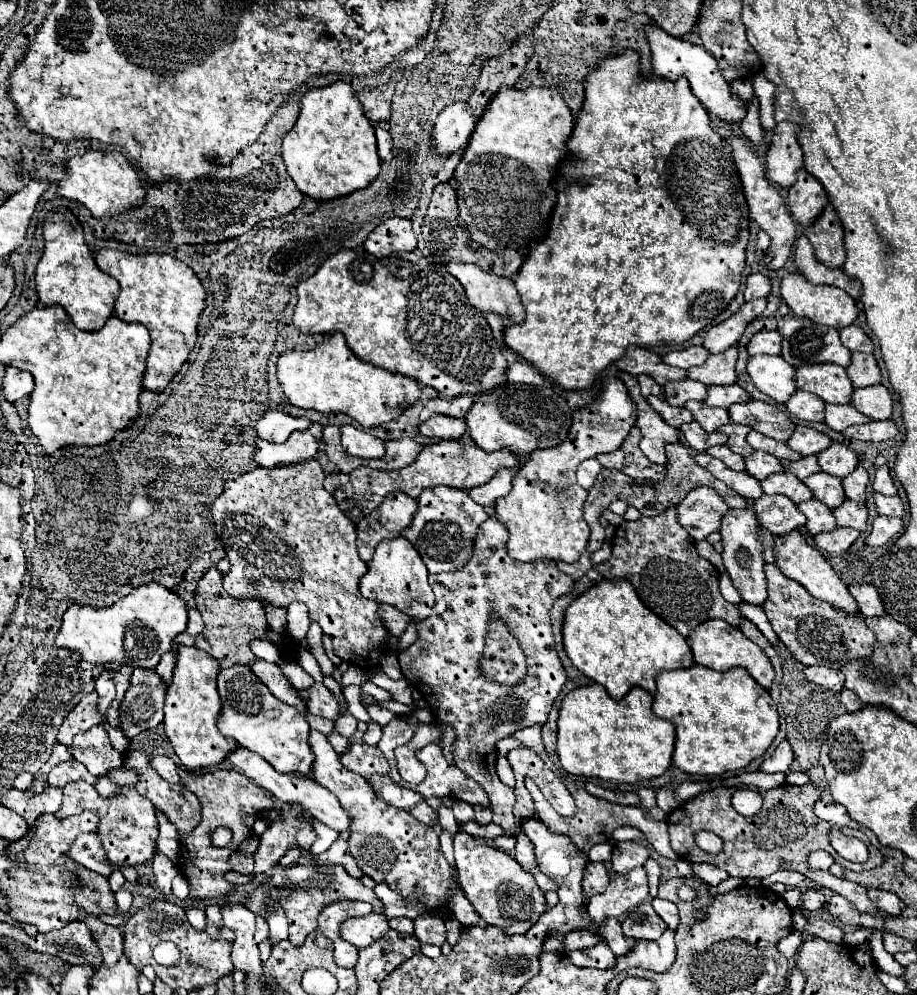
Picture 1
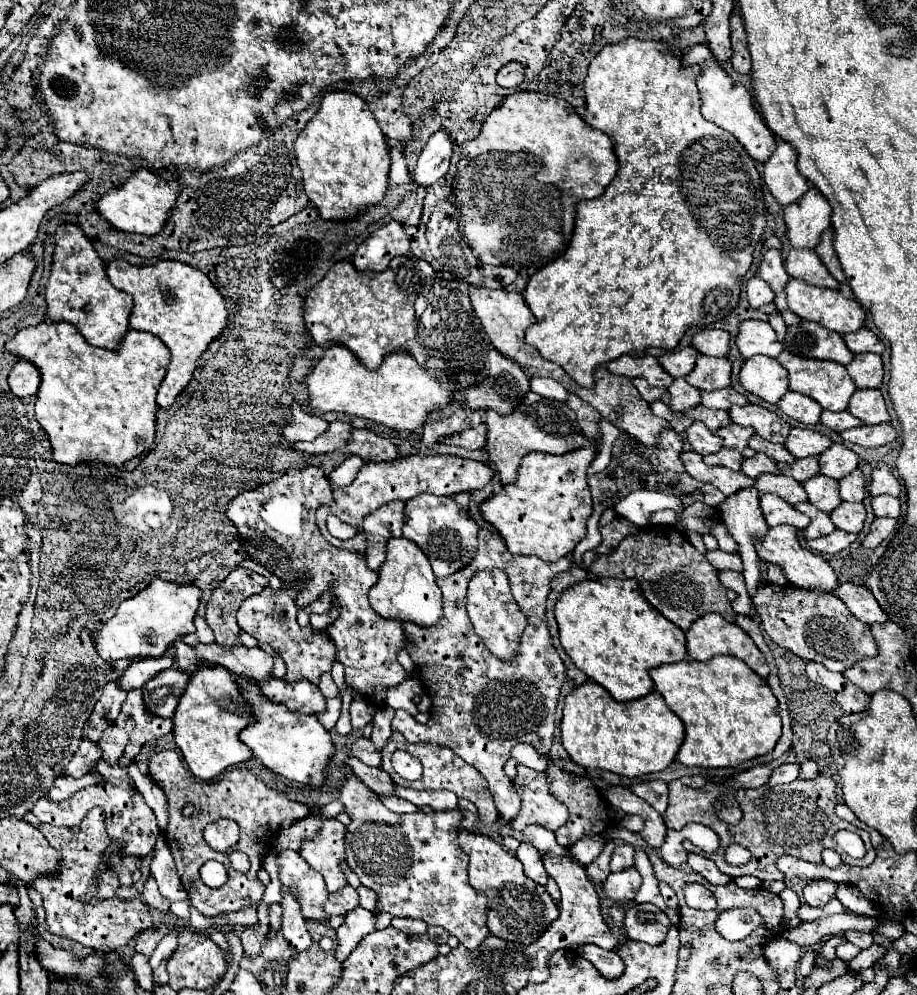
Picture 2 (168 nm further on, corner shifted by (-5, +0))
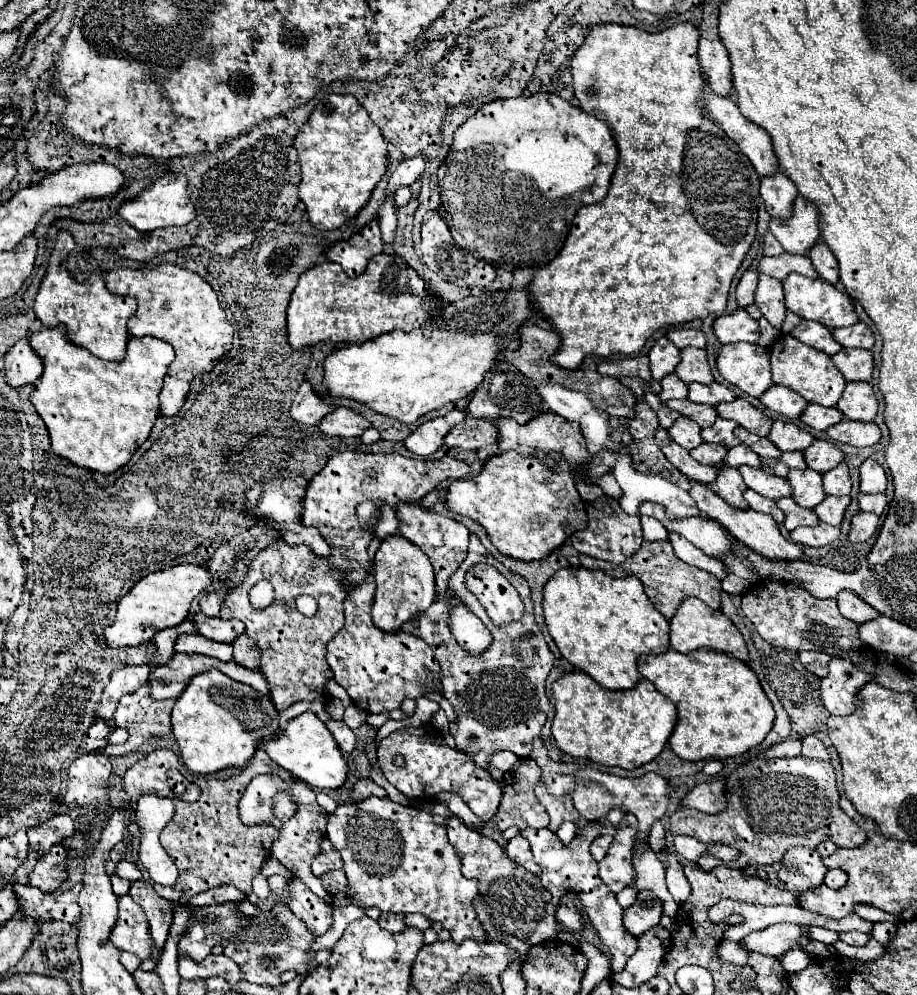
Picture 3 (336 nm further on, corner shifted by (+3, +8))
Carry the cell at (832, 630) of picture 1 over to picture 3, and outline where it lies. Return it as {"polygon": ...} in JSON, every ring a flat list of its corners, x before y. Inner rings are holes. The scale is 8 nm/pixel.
{"polygon":[[766,583,764,589,750,589,742,595,740,603,744,615,754,623,764,641,790,651,824,651,830,657,838,657,844,651,862,649,858,625,844,619,838,611,836,599,816,599,810,591,792,583]]}

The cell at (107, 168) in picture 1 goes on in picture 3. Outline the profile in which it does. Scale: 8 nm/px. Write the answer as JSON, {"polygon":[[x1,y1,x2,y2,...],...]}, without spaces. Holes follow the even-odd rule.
{"polygon":[[176,173,162,175,158,181,154,181,146,189,142,189,136,199,120,203,116,213,140,233,148,233,148,231,154,231,154,229,170,227,170,225,186,225,196,217,194,205,188,199,186,177,184,175,176,175]]}

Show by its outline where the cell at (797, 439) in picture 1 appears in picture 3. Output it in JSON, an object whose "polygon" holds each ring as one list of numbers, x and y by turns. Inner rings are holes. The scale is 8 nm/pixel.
{"polygon":[[774,421,768,439,780,449,780,451,804,451,812,445,814,437,800,429,798,425,790,421]]}

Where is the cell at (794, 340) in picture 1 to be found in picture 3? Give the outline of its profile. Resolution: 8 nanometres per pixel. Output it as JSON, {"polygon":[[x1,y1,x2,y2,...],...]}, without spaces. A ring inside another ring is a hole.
{"polygon":[[802,319,792,331,790,331,792,337,796,337,798,341,802,341,804,345,810,345,818,351,824,351,826,355,836,355,840,351,840,343,836,343,832,339,832,333,830,329,826,329,822,323,818,321,806,321]]}

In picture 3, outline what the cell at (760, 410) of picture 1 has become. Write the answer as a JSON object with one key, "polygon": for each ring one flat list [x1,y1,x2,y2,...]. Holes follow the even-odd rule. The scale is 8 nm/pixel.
{"polygon":[[734,399,732,403,720,403,720,405,716,405,716,411,720,417,732,419,740,427,744,427,750,433,756,433,760,437,766,437,774,423,766,413,752,407,746,399]]}

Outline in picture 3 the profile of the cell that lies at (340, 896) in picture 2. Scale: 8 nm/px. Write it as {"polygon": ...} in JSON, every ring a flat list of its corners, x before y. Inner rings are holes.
{"polygon":[[336,849,330,853,320,853,312,863,312,871,318,877,322,877,324,873,334,871,334,869,342,869,342,859,340,859,340,853]]}

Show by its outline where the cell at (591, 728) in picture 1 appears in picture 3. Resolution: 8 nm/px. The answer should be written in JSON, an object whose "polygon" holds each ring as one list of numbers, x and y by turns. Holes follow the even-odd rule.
{"polygon":[[572,671,552,685,552,695,556,701,556,715,552,721,556,747,570,757,586,757,596,763,616,765,622,769,636,769,660,755,678,719,672,701,660,695,646,679,640,679,634,689,608,691,602,689,588,673]]}

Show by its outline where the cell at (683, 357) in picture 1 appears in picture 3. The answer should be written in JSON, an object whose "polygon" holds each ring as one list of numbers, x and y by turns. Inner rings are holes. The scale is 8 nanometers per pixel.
{"polygon":[[660,337,660,339,656,339,648,357,650,357,652,379,660,381,664,375,672,373,676,369,676,365,680,363,680,349,676,349,676,345,670,339]]}

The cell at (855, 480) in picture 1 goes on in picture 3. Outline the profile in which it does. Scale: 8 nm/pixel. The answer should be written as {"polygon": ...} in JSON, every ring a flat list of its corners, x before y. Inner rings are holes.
{"polygon":[[838,463,832,471,824,473,824,491,826,495,850,495,852,489,852,481,848,475,848,467,846,463]]}

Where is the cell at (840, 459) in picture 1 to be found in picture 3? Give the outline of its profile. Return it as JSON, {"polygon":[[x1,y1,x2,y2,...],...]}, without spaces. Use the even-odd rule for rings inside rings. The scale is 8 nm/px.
{"polygon":[[816,439,804,451,804,459,806,459,810,469,814,469,818,473,826,473,826,471,834,469,844,459,844,453,832,441,820,441,820,439]]}

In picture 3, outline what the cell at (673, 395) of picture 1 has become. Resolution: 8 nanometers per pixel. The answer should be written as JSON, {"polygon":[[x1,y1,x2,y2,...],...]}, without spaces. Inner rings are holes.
{"polygon":[[676,373,666,375,660,381,660,385,662,385,662,393,660,393,662,403,666,403,670,399,686,399,686,395,688,395,688,385,684,381,680,381]]}

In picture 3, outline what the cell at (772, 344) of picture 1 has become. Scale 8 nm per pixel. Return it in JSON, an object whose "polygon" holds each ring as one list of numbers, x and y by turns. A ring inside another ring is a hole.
{"polygon":[[738,309,732,315,722,315,714,321,714,333,716,337,726,345,726,343,758,343,760,339,760,329,758,321,748,315,746,309]]}

